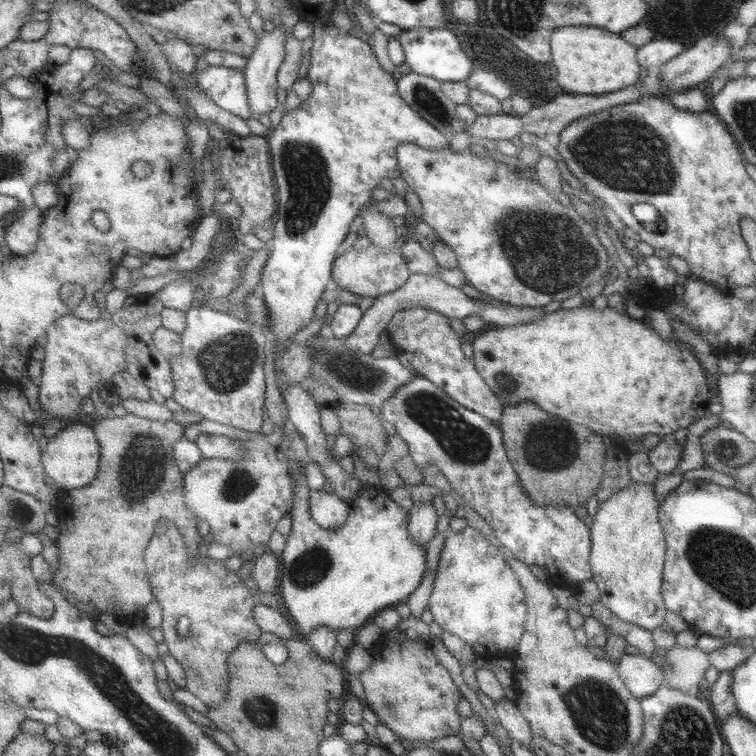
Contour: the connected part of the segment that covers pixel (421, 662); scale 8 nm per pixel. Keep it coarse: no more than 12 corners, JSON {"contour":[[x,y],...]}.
{"contour":[[389,638],[360,674],[407,745],[460,735],[462,693],[430,641]]}

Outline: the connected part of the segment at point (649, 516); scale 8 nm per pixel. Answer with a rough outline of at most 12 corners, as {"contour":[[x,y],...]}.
{"contour":[[651,483],[599,504],[589,563],[620,620],[664,627]]}

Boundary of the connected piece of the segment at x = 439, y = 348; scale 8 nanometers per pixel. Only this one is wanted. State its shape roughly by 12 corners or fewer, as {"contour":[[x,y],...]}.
{"contour":[[416,307],[388,330],[397,354],[458,404],[500,423],[445,314]]}

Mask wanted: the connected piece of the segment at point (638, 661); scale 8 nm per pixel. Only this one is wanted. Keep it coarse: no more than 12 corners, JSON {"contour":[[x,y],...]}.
{"contour":[[624,653],[616,668],[639,700],[665,684],[661,667],[644,654]]}

